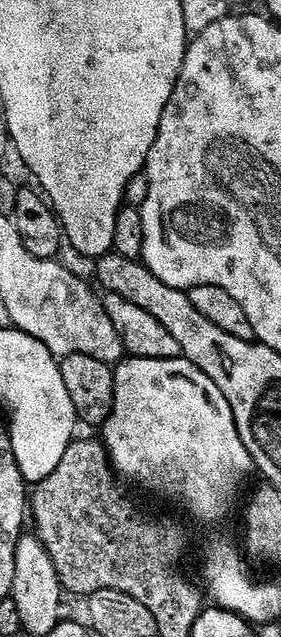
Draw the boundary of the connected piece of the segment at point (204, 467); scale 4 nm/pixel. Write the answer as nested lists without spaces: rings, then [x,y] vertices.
[[[137,357],[123,358],[122,362],[113,368],[114,372],[114,404],[110,410],[110,415],[106,418],[104,426],[101,428],[101,442],[106,444],[106,453],[110,456],[110,462],[117,474],[123,480],[131,479],[134,483],[139,483],[146,491],[151,491],[154,495],[163,495],[166,499],[171,499],[174,503],[179,503],[188,514],[194,519],[199,519],[202,523],[222,523],[234,511],[234,506],[238,503],[238,494],[242,491],[242,486],[246,483],[250,471],[255,470],[254,458],[248,453],[240,433],[236,429],[236,421],[232,417],[232,409],[224,397],[224,393],[194,363],[185,357],[176,359],[140,359]]]

